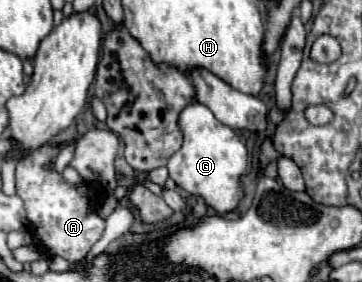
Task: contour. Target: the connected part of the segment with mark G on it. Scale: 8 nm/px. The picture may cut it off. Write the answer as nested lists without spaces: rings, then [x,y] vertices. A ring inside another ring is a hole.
[[[192,102],[178,116],[178,126],[182,130],[182,148],[168,160],[170,178],[188,194],[202,196],[208,206],[212,206],[218,214],[232,212],[242,200],[240,176],[248,166],[248,150],[242,144],[236,130],[218,122],[206,106],[200,102]]]

